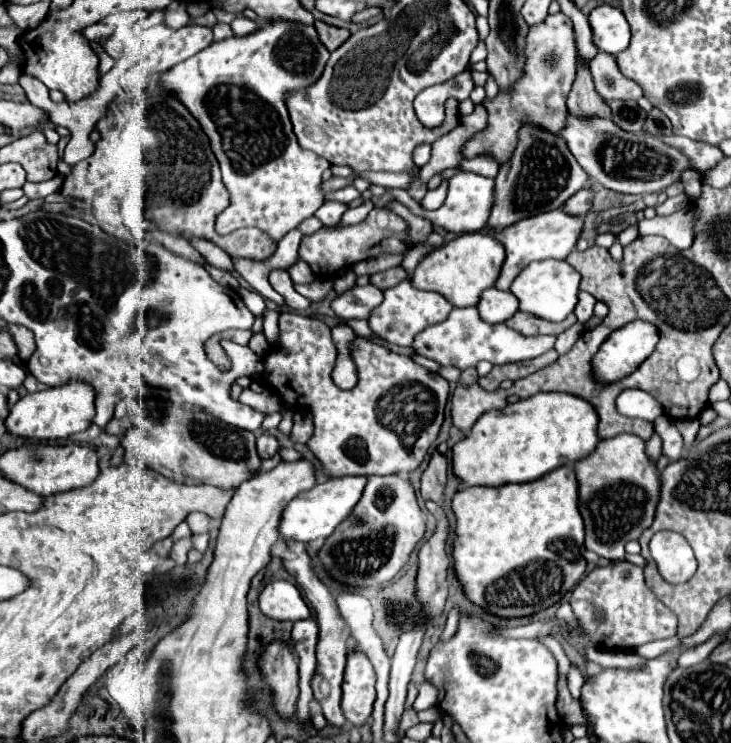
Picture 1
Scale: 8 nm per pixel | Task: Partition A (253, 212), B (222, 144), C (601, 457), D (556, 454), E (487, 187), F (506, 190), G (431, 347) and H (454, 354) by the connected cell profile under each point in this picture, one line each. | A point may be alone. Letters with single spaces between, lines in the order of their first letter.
A B
C
D
E
F
G H

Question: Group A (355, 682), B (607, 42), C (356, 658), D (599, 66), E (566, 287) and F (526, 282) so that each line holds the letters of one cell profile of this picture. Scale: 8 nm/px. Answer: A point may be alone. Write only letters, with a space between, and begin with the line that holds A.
A C
B
D
E F

